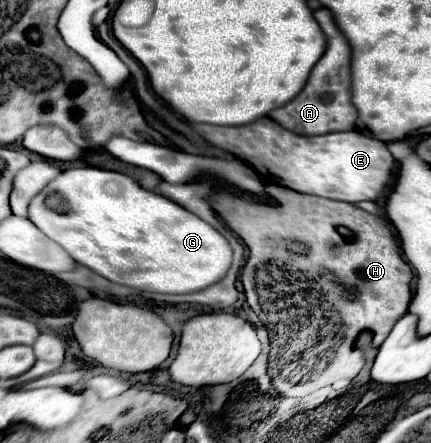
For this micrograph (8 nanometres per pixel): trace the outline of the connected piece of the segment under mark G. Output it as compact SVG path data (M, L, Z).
M95 166L63 170L29 204L29 220L91 270L93 248L99 250L103 264L109 264L99 272L103 278L143 292L199 292L219 282L231 266L233 250L213 226L169 198L143 190L129 176Z

